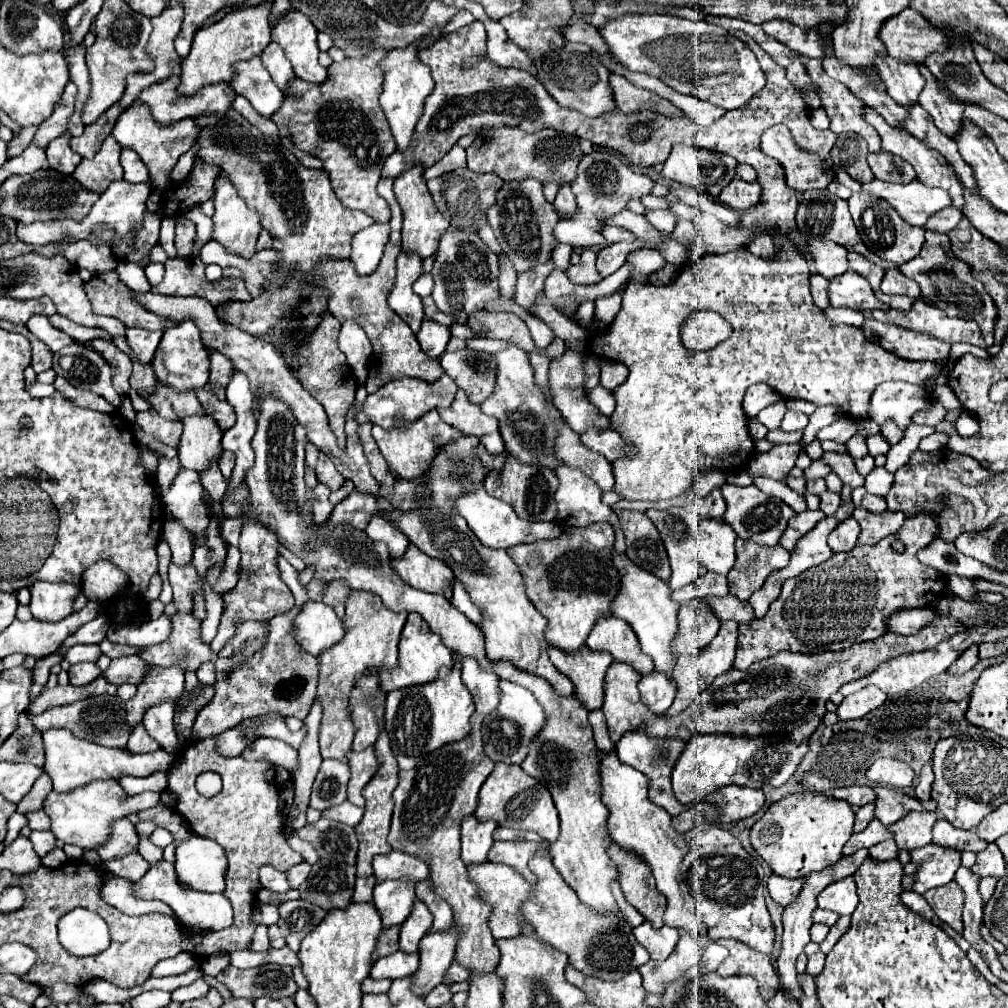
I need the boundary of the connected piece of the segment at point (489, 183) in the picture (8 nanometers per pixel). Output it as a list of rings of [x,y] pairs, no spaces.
[[[460,168],[442,178],[428,180],[428,190],[438,206],[438,210],[450,218],[452,228],[462,232],[478,232],[486,222],[486,210],[496,202],[498,190],[504,186],[504,180],[494,174],[476,174],[470,168]]]

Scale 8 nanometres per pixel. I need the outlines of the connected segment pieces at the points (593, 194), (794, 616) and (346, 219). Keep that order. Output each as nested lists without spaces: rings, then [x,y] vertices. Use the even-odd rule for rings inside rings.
[[[596,150],[582,158],[578,166],[578,178],[572,184],[572,192],[578,200],[578,214],[576,218],[570,218],[566,222],[558,222],[554,228],[554,234],[558,242],[570,244],[570,246],[606,246],[606,238],[602,236],[602,228],[606,218],[622,212],[628,204],[628,200],[640,200],[642,196],[652,192],[654,182],[646,178],[640,172],[634,172],[614,150],[602,152]]]
[[[916,514],[914,518],[906,518],[906,522],[900,526],[900,530],[896,534],[886,536],[876,546],[862,546],[862,548],[856,546],[850,552],[834,554],[824,564],[818,564],[818,566],[802,572],[802,576],[786,580],[778,600],[770,606],[770,610],[766,612],[766,616],[762,620],[752,620],[752,622],[740,624],[734,668],[746,670],[750,664],[754,664],[762,658],[770,658],[770,656],[784,652],[784,650],[826,652],[826,648],[842,650],[842,648],[848,648],[856,642],[862,642],[862,640],[876,640],[878,636],[884,636],[888,632],[886,620],[896,610],[912,610],[912,608],[932,606],[932,602],[938,602],[938,598],[944,596],[946,578],[940,572],[936,572],[934,568],[920,564],[916,558],[916,552],[926,548],[936,538],[938,538],[938,522],[934,520],[934,516]],[[896,538],[900,538],[906,544],[906,550],[902,554],[896,554],[890,546]]]
[[[228,110],[224,114],[216,112],[210,116],[200,116],[198,124],[206,124],[200,128],[198,136],[198,158],[220,166],[228,174],[238,194],[242,194],[248,208],[260,214],[262,228],[266,228],[274,238],[272,248],[284,254],[280,268],[296,268],[308,274],[314,270],[322,254],[348,258],[352,250],[352,236],[374,224],[370,216],[346,208],[336,198],[324,170],[302,166],[288,148],[258,132],[258,128],[238,116],[238,112]]]

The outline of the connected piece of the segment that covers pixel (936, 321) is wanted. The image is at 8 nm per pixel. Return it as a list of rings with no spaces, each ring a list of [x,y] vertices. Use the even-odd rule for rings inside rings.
[[[916,300],[908,312],[890,310],[886,316],[888,316],[888,322],[900,324],[900,326],[910,328],[914,332],[932,334],[948,344],[968,342],[968,344],[976,344],[980,348],[986,348],[978,324],[968,322],[968,320],[948,318],[946,312],[942,312],[934,306],[928,306],[922,300]]]

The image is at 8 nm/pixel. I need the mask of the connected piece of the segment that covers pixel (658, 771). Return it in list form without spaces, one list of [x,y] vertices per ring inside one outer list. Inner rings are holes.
[[[636,728],[634,732],[626,732],[620,742],[616,744],[616,752],[620,762],[640,770],[644,776],[648,776],[650,780],[650,800],[658,806],[662,806],[670,816],[678,816],[682,810],[686,810],[684,804],[680,804],[674,794],[672,794],[672,784],[670,784],[670,774],[674,764],[678,762],[682,750],[686,748],[686,742],[676,740],[676,738],[650,738],[644,728]]]

